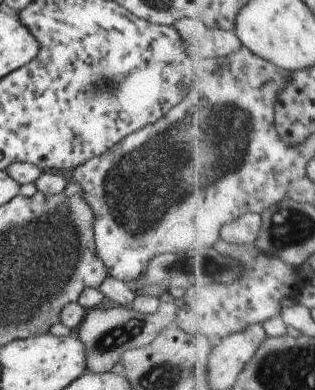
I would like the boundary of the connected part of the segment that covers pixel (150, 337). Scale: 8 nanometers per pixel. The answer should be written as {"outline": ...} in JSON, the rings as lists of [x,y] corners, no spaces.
{"outline":[[[176,294],[169,299],[163,299],[153,314],[143,314],[134,310],[132,306],[121,305],[109,309],[104,307],[89,309],[83,322],[74,332],[74,335],[81,340],[81,344],[85,345],[85,360],[87,360],[85,370],[93,372],[93,374],[111,371],[115,364],[121,362],[121,356],[127,350],[137,350],[137,348],[151,344],[158,332],[175,324],[178,315],[176,301]]]}

